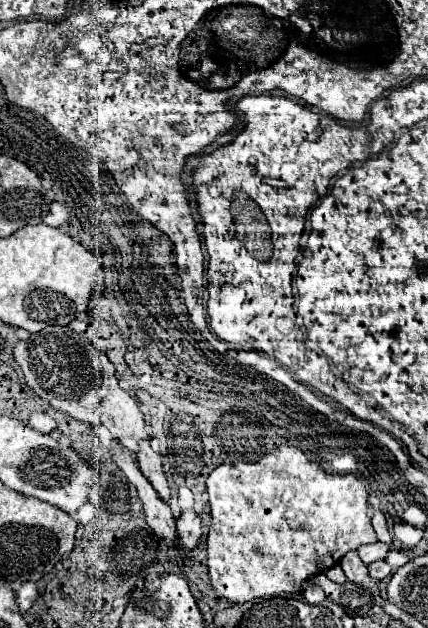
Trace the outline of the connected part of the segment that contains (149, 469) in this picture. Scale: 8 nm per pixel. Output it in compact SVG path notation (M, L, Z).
M142 441L138 451L136 451L136 457L138 457L138 467L140 471L148 477L148 481L154 485L154 489L158 491L158 495L168 501L170 499L170 487L166 483L166 477L162 473L162 457L158 453L152 451L150 443L148 441Z

